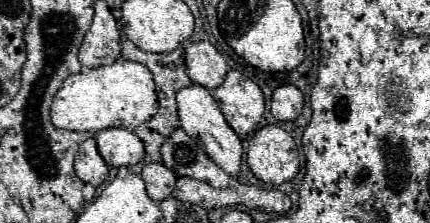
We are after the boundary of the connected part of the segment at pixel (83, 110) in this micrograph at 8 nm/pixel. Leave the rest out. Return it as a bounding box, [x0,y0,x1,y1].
[50,59,158,131]

